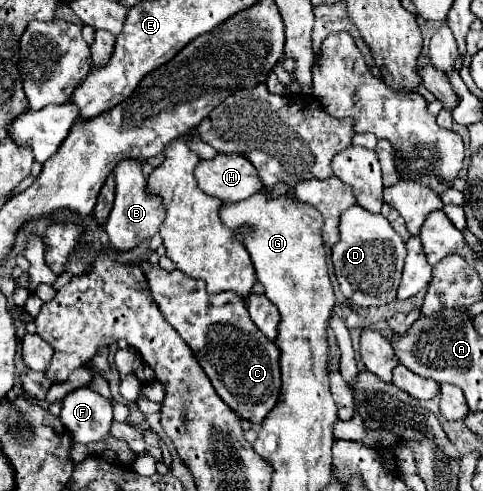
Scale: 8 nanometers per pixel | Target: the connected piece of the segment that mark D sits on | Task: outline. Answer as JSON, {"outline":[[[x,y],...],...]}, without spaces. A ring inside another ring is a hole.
{"outline":[[[353,205],[341,213],[339,241],[331,247],[331,261],[341,293],[355,305],[371,307],[393,301],[401,281],[405,255],[407,251],[403,239],[389,227],[389,221],[383,215],[369,213],[359,205]]]}

